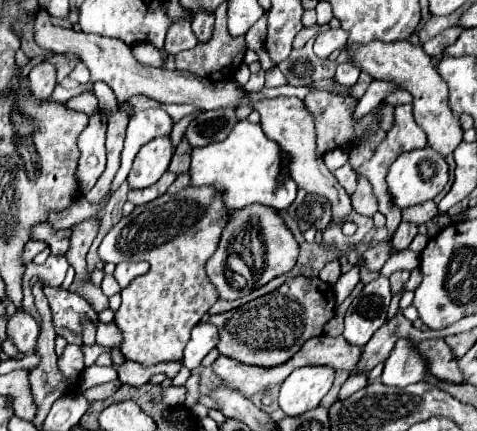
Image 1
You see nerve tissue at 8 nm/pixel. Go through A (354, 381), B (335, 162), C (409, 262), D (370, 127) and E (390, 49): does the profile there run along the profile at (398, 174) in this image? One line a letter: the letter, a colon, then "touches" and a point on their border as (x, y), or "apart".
A: apart
B: apart
C: apart
D: apart
E: touches (435, 150)

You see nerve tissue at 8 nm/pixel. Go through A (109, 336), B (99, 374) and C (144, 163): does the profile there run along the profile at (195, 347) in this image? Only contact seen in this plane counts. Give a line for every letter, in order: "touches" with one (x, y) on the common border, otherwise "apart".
A: apart
B: apart
C: apart

